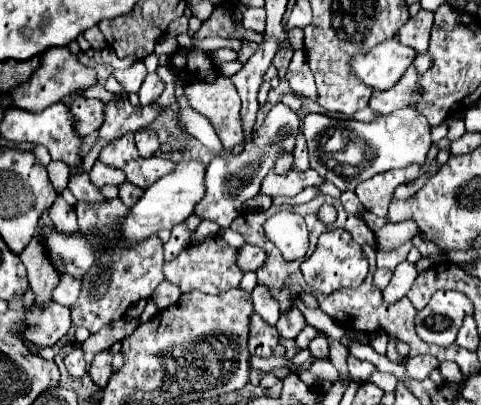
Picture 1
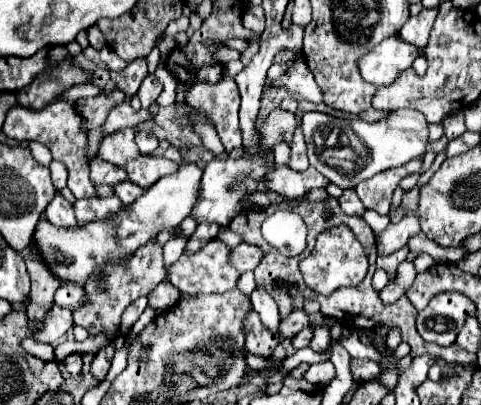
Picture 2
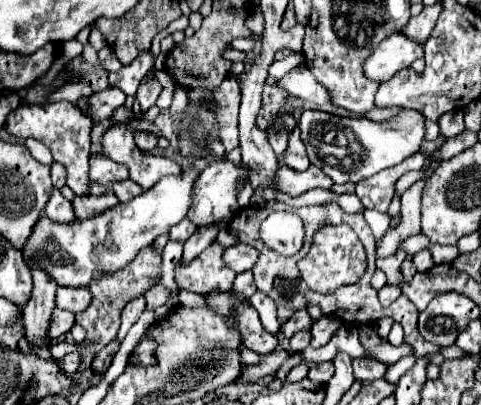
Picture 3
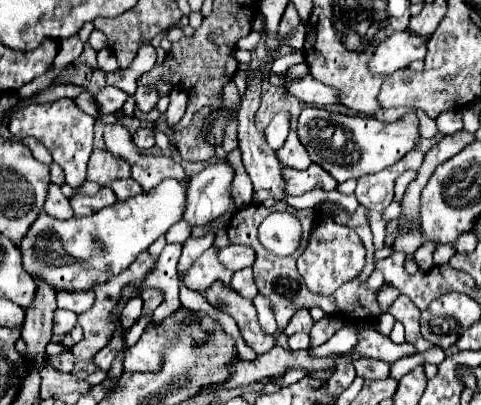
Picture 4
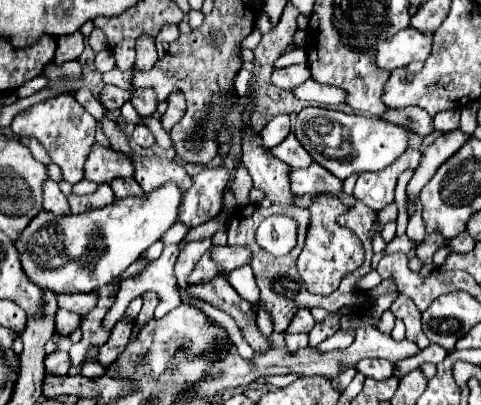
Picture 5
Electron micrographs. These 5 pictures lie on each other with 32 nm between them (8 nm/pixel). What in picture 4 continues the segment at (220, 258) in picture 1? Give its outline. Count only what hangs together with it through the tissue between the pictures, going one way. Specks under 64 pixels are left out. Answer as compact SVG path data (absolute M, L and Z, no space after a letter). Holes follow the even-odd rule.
M210 246L182 276L180 282L196 292L204 292L214 282L222 282L224 286L230 286L232 274L224 264L218 260L218 246Z

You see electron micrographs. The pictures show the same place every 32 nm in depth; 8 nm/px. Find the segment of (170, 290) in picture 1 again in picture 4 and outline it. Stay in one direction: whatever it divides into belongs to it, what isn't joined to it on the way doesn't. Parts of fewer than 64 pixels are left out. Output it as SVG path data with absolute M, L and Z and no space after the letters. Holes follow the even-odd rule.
M148 288L142 292L142 300L144 300L144 314L150 314L164 302L164 294L156 288Z

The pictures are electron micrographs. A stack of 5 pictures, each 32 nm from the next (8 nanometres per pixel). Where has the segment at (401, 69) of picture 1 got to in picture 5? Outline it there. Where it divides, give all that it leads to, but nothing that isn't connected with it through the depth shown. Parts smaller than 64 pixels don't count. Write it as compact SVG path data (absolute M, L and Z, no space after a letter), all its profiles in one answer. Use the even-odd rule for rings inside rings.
M408 26L378 44L374 62L378 70L392 72L396 68L404 68L412 60L426 60L428 48L432 48L432 36L424 36Z

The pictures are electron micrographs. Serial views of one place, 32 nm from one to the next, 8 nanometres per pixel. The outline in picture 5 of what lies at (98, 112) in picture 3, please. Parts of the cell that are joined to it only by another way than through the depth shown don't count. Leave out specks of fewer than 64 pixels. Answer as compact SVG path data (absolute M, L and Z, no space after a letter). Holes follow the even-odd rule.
M110 84L110 86L104 86L102 92L100 92L100 100L102 100L102 106L104 106L106 112L122 108L122 104L124 104L126 100L130 100L130 96L132 96L132 92L122 90L122 88L118 88L118 86L112 86L112 84Z

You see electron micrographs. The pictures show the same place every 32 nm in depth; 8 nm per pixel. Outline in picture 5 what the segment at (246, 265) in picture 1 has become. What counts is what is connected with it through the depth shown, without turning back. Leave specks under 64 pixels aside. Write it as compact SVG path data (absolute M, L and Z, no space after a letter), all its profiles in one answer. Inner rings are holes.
M212 246L212 256L224 270L236 270L252 262L252 252L244 246Z

